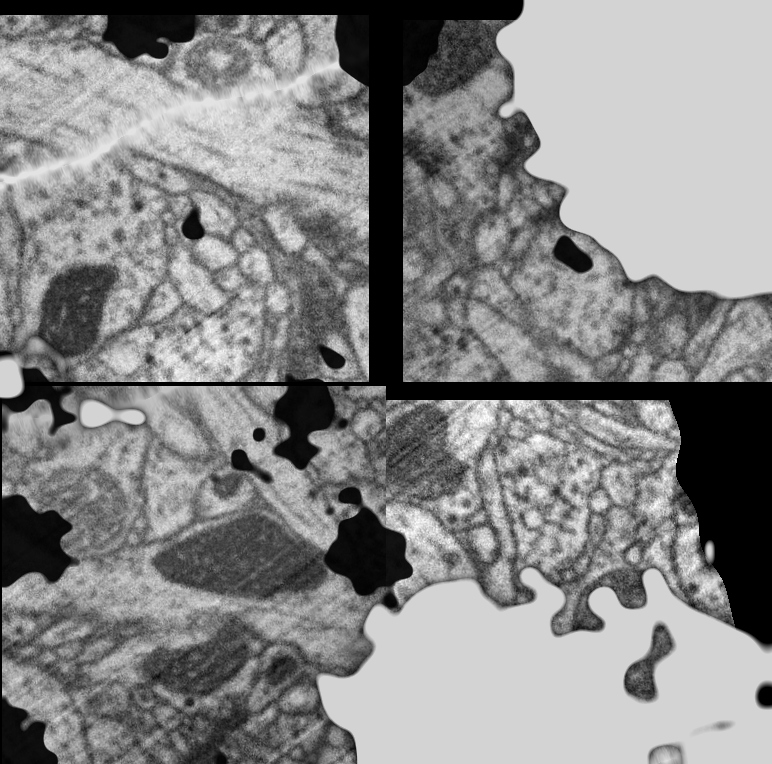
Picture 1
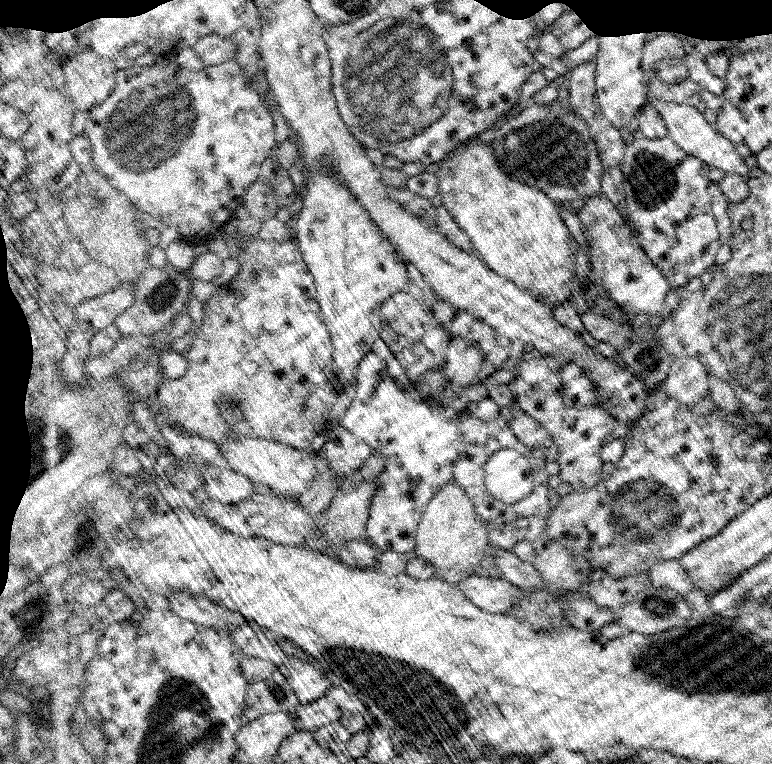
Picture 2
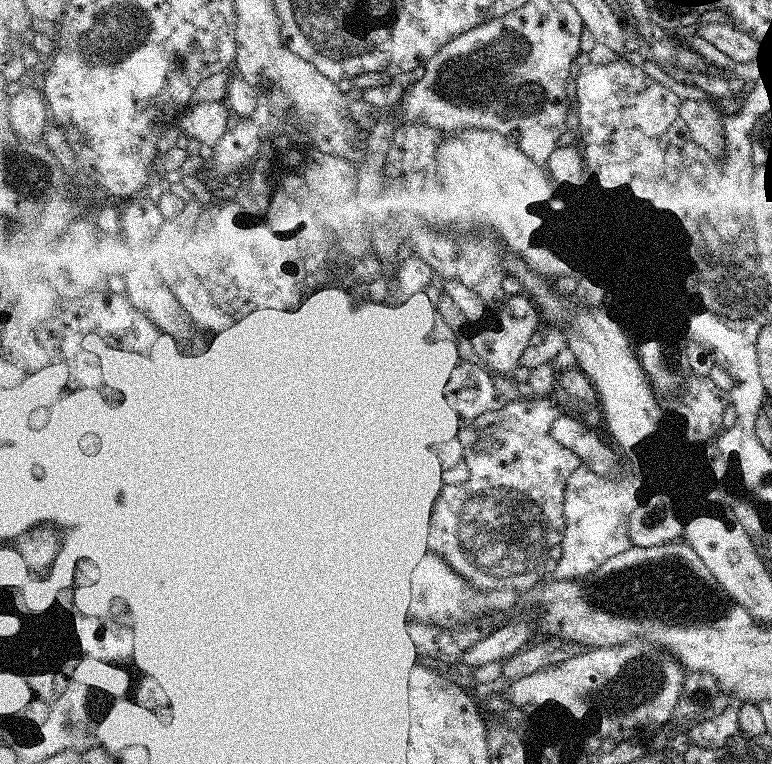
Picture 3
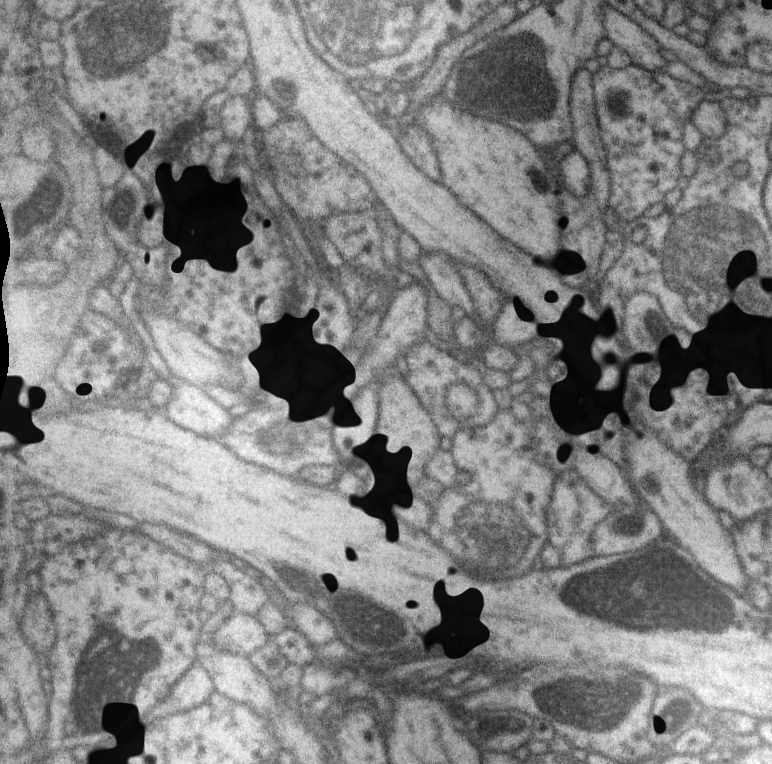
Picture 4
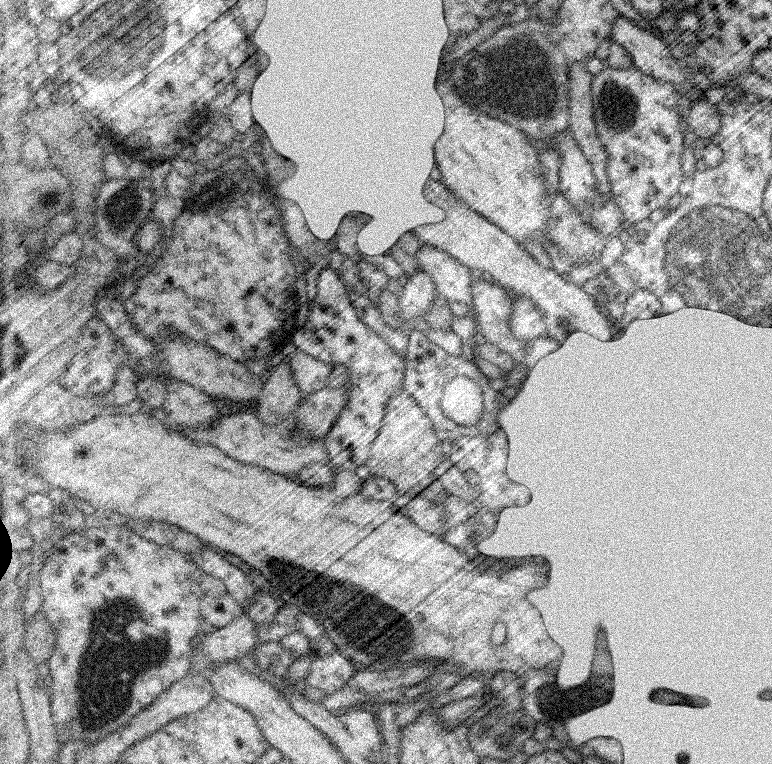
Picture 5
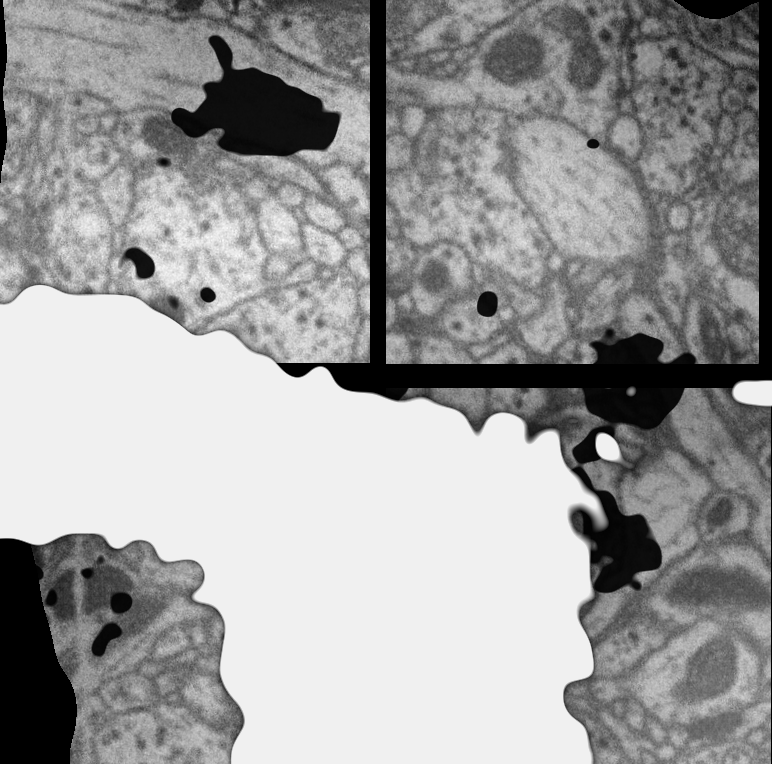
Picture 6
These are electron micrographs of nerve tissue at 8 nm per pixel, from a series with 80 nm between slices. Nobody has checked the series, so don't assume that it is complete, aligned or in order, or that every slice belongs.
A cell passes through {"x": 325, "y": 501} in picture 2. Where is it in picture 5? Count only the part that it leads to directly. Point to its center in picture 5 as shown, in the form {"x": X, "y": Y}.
{"x": 281, "y": 396}

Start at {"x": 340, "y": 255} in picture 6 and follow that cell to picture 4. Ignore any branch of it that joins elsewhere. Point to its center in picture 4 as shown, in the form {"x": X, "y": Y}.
{"x": 244, "y": 635}

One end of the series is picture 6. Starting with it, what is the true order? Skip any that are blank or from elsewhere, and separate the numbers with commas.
6, 3, 1, 4, 5, 2

